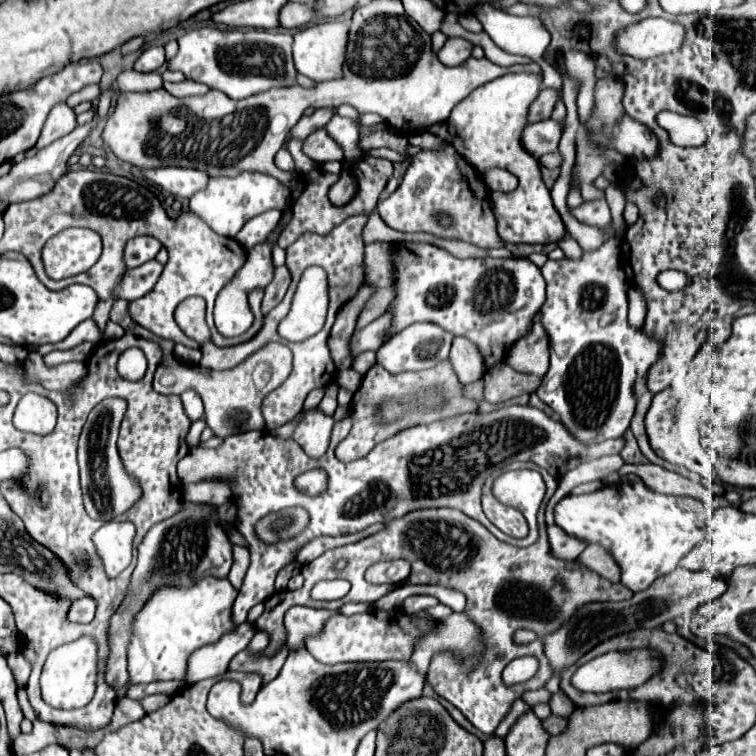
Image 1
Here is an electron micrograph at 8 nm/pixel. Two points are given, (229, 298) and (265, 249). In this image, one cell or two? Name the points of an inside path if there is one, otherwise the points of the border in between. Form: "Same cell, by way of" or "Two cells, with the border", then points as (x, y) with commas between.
Same cell, by way of (256, 255)

